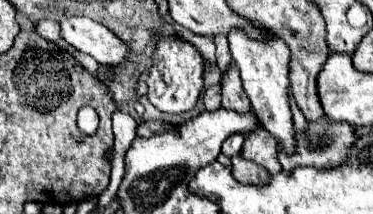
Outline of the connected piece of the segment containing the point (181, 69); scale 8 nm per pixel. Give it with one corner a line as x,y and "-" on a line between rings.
160,40
152,54
152,68
148,74
148,100
166,114
182,114
196,106
204,88
204,60
196,46
182,40

